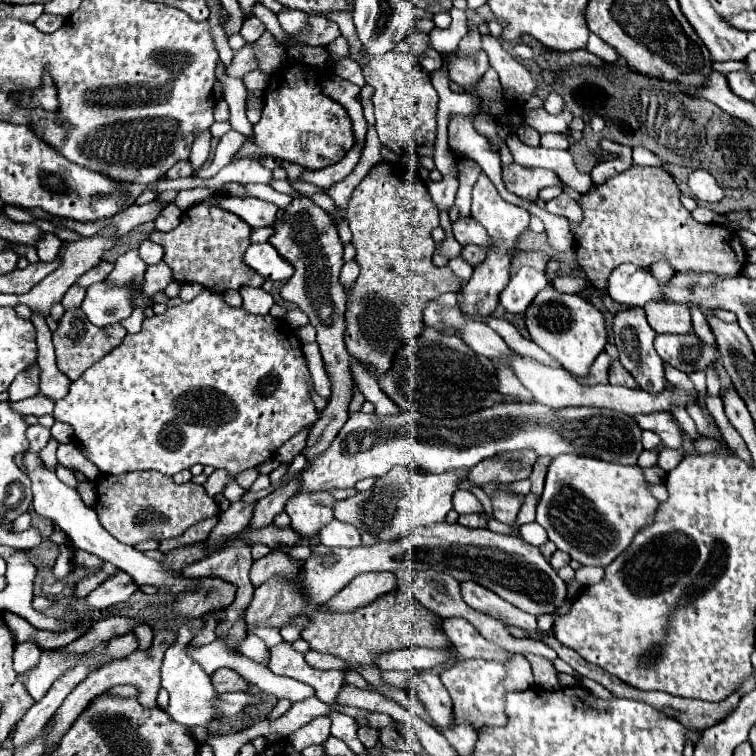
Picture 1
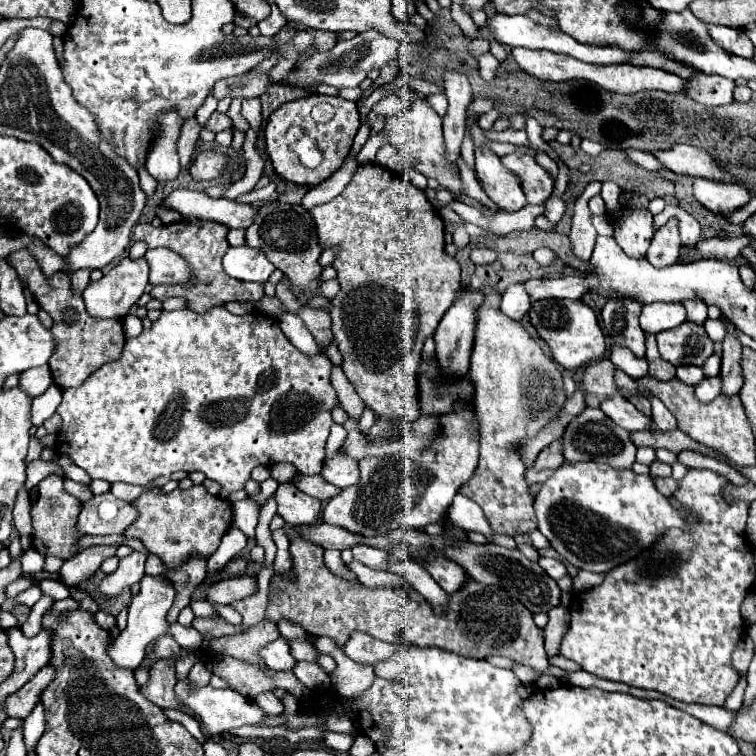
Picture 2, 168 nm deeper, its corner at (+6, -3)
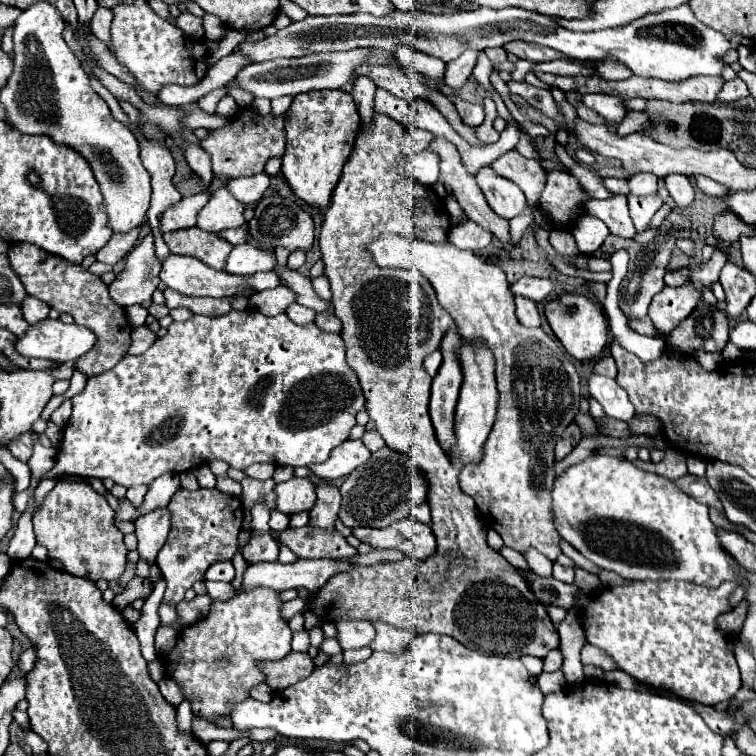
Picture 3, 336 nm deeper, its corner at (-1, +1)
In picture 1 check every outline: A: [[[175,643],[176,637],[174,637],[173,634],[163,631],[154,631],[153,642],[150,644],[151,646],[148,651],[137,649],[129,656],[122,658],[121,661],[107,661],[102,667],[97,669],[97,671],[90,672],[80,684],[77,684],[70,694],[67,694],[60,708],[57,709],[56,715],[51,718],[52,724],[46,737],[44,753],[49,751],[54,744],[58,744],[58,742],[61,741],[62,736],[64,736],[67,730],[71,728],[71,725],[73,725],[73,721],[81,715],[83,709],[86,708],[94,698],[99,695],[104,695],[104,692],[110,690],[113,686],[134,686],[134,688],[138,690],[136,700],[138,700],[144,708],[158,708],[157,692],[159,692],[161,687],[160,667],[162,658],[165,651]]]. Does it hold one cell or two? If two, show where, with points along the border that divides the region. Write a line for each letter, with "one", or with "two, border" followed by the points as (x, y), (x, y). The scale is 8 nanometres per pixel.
A: one

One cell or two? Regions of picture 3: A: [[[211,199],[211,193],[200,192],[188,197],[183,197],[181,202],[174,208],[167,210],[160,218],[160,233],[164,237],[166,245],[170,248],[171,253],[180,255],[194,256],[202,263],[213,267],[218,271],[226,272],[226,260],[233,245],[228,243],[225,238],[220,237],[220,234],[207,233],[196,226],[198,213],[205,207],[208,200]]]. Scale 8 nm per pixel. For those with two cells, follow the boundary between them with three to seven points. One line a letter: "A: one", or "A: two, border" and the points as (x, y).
A: two, border (195, 226), (173, 229), (163, 234)

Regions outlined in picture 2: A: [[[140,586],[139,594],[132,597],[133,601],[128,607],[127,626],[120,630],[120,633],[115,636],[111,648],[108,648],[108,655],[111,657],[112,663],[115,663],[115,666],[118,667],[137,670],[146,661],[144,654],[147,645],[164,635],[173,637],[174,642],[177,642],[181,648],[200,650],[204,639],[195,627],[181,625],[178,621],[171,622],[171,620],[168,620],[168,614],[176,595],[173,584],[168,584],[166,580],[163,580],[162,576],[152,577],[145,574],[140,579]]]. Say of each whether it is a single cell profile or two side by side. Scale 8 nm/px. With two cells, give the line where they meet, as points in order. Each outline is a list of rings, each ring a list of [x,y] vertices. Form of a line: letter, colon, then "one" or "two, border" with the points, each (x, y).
A: one

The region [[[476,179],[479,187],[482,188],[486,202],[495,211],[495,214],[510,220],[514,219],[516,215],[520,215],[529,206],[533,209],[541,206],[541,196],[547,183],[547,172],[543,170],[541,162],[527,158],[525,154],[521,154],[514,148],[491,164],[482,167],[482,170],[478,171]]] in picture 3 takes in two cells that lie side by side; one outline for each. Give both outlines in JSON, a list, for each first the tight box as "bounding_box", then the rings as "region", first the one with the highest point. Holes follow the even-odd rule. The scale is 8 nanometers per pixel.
[{"bounding_box":[491,148,547,209],"region":[[[514,148],[498,157],[491,166],[497,175],[517,183],[530,207],[536,209],[541,206],[541,196],[547,183],[547,172],[541,162],[527,158]]]},{"bounding_box":[476,164,529,220],"region":[[[491,164],[482,167],[476,179],[479,187],[482,188],[486,202],[495,211],[495,214],[510,220],[520,215],[524,209],[528,209],[529,204],[522,189],[510,179],[497,175]]]}]

